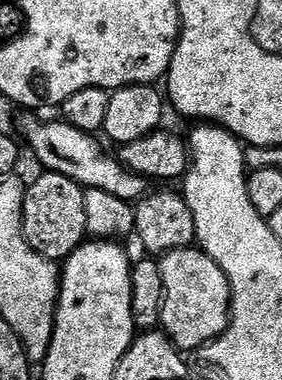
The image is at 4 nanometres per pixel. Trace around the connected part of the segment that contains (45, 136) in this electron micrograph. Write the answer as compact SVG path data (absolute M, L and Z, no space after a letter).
M23 113L19 119L19 131L22 142L35 154L35 159L40 163L43 171L61 173L69 177L80 187L86 189L105 189L105 193L113 193L113 197L121 197L128 201L138 201L145 194L145 180L143 176L133 173L124 167L114 154L111 155L98 143L95 135L85 133L73 125L56 121L56 123L42 123L38 114Z

